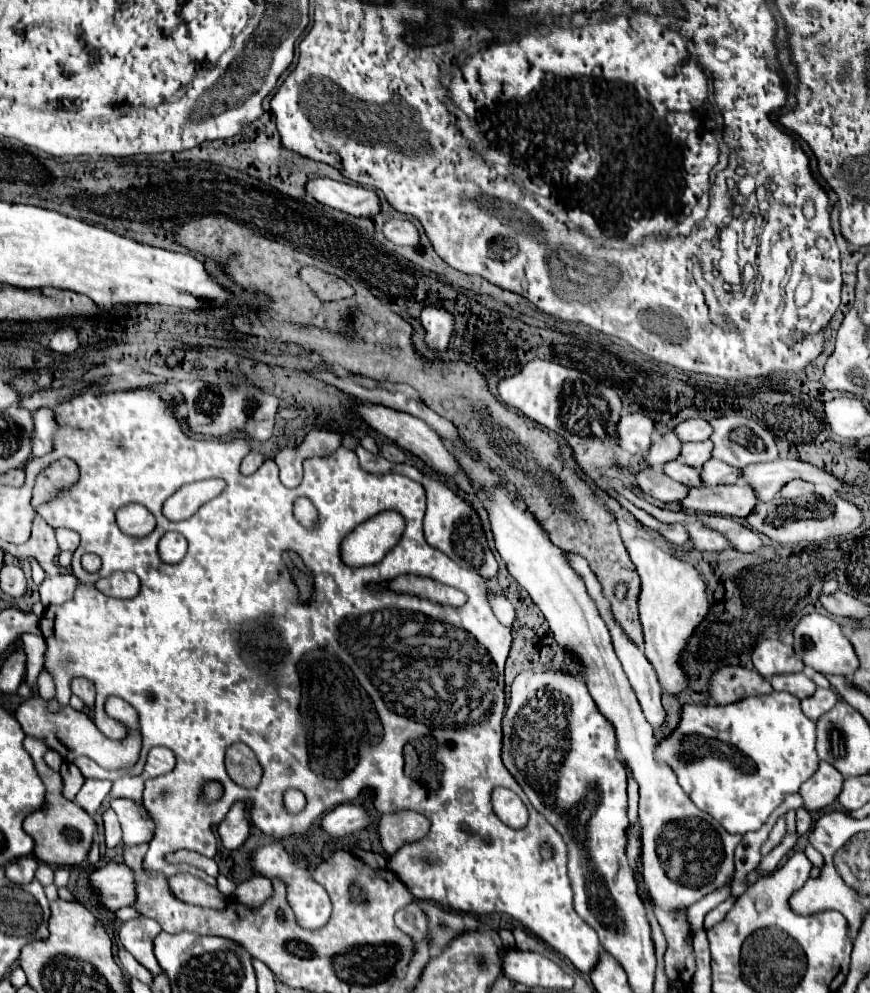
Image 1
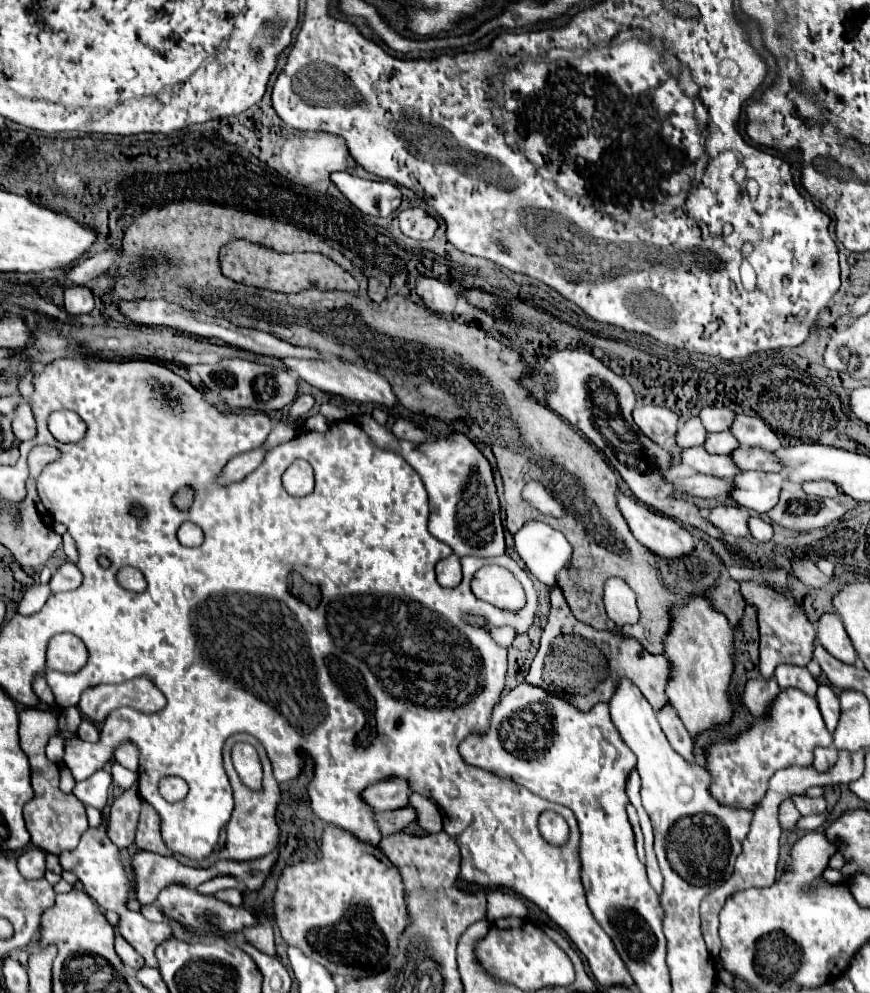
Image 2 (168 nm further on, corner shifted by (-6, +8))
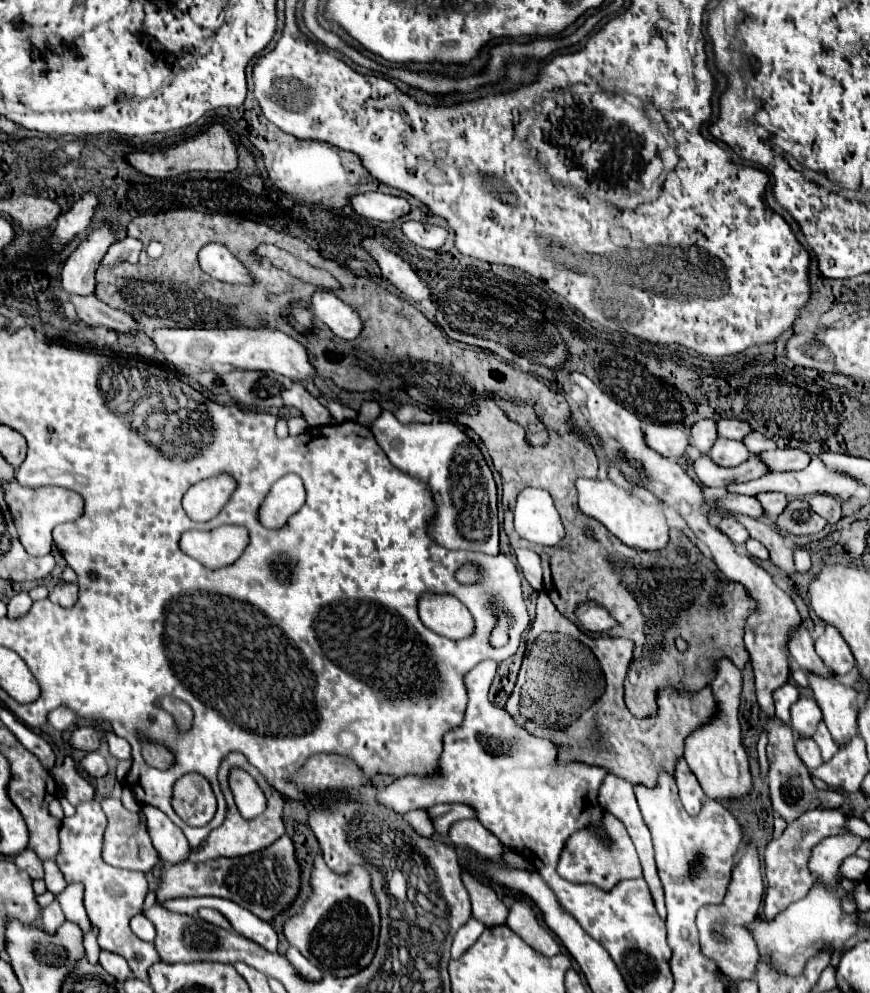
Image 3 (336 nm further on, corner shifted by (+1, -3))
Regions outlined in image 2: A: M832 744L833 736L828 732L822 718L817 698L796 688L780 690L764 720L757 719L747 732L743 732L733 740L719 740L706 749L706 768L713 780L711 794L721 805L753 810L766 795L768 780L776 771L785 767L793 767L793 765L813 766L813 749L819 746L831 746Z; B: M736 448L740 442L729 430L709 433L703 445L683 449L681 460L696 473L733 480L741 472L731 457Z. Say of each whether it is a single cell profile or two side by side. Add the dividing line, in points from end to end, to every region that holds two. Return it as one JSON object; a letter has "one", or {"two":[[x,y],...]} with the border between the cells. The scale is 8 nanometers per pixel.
{"A":"one","B":{"two":[[703,445],[709,452],[730,454]]}}

